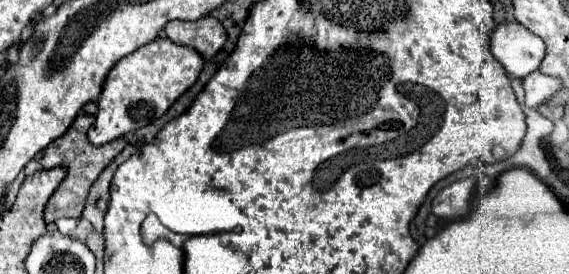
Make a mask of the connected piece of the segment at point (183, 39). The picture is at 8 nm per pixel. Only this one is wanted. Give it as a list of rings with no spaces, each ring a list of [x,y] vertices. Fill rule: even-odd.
[[[202,17],[200,21],[170,21],[164,33],[176,45],[192,47],[204,59],[214,57],[226,43],[226,31],[214,17]]]

